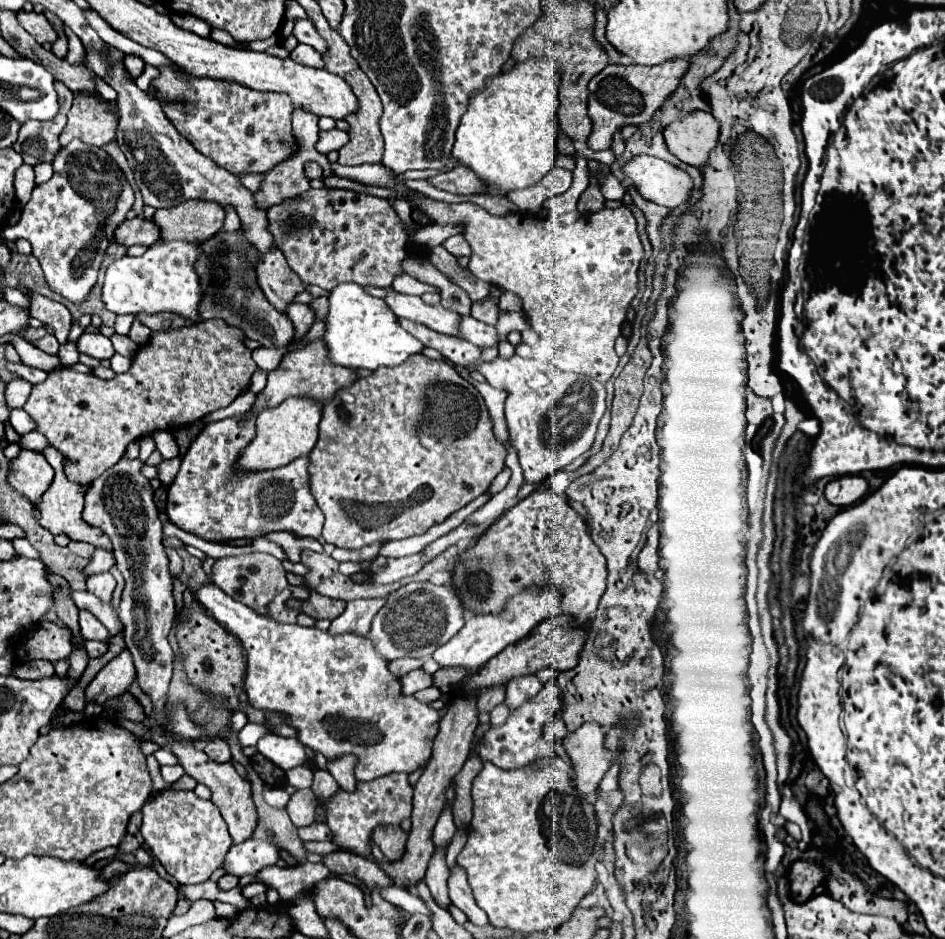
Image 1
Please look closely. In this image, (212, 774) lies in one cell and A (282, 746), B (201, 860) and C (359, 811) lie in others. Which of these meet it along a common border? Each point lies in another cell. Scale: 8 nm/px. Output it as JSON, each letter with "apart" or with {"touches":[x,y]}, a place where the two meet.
{"A":"apart","B":{"touches":[223,819]},"C":"apart"}

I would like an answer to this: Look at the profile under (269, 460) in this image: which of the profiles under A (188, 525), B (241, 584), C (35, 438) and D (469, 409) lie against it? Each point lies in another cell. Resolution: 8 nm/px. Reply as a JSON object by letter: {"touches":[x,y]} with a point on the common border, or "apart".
{"A":{"touches":[262,469]},"B":"apart","C":"apart","D":{"touches":[317,429]}}

